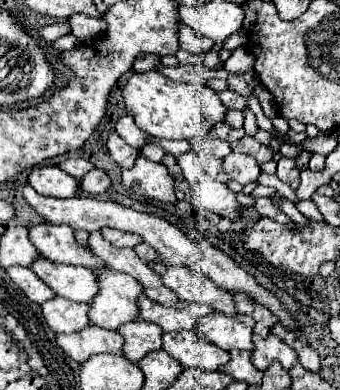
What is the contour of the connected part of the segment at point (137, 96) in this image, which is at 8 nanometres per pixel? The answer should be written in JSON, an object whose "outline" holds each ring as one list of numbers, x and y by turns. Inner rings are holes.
{"outline":[[160,71,132,73,122,89,122,97,136,125,160,139,192,139,204,135,222,121,228,111,218,93,208,85,176,83]]}

